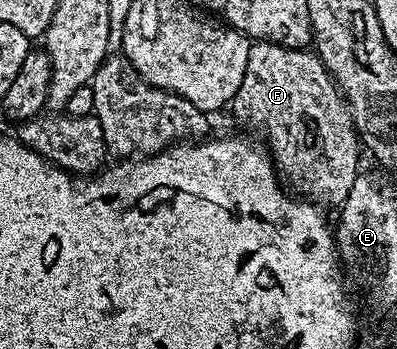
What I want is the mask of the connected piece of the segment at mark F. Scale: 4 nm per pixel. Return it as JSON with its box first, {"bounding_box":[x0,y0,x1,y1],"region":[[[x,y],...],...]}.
{"bounding_box":[233,42,360,207],"region":[[[253,42],[248,53],[248,67],[244,71],[244,83],[240,83],[240,91],[236,91],[233,109],[240,120],[251,121],[262,128],[266,136],[264,145],[274,162],[275,170],[295,194],[305,195],[318,203],[327,201],[333,207],[341,206],[348,191],[352,191],[352,183],[356,183],[360,176],[360,138],[354,130],[354,114],[350,112],[345,97],[313,50],[292,49],[281,42]]]}

